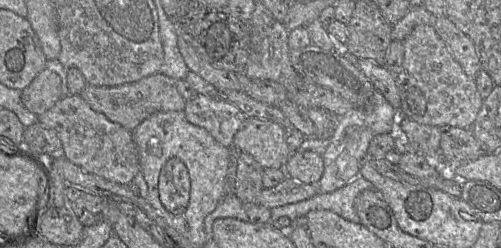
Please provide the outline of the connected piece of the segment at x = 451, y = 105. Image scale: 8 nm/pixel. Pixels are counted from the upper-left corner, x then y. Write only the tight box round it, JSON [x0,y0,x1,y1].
[396,26,484,129]

